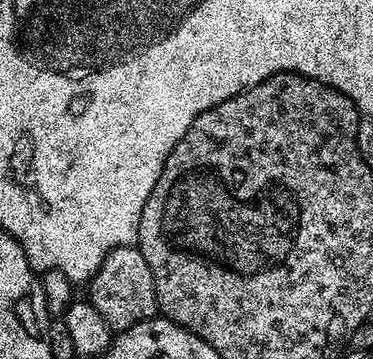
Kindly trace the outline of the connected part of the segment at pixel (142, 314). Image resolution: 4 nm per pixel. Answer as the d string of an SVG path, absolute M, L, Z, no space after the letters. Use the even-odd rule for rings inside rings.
M139 246L115 247L102 261L95 275L88 280L86 290L87 301L117 332L125 331L147 319L157 318L158 297L154 289L154 273L150 273L150 265L146 265L146 257L142 257Z

